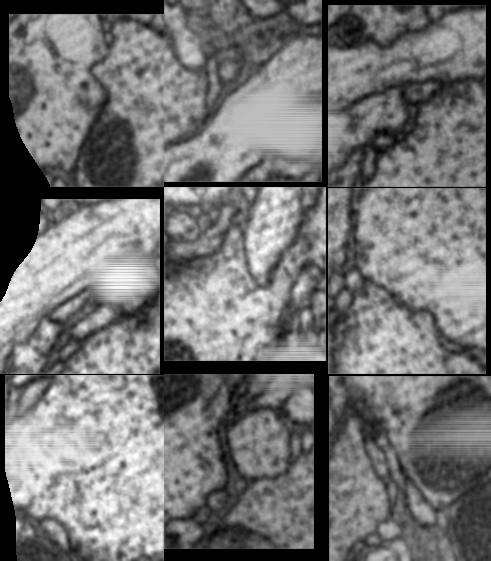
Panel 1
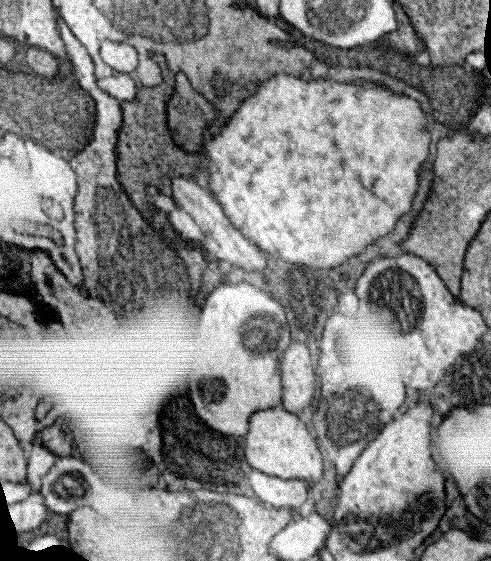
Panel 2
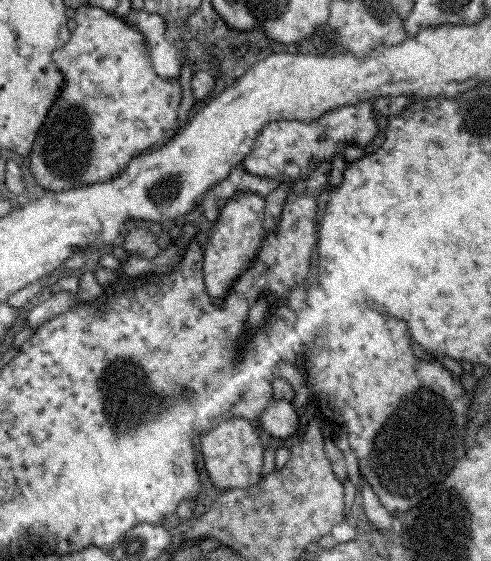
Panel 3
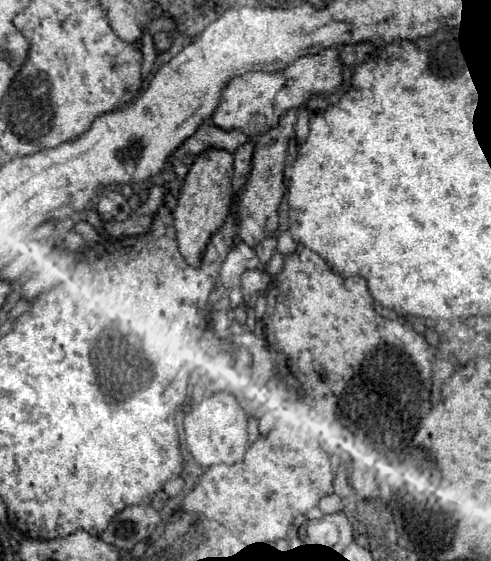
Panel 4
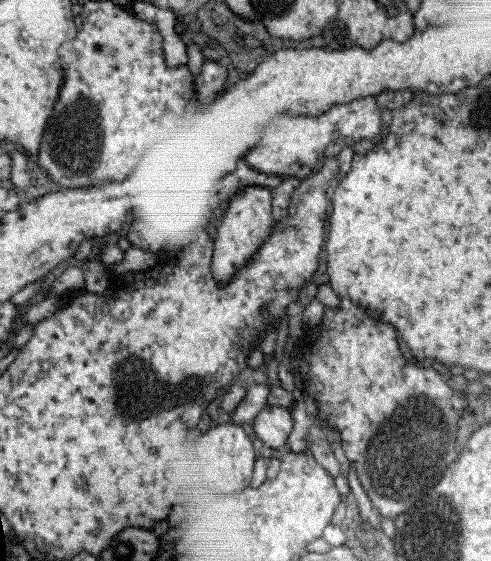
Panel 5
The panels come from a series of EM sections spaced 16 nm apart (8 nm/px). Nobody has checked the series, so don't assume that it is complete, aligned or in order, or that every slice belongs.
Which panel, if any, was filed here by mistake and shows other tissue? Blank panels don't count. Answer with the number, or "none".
2

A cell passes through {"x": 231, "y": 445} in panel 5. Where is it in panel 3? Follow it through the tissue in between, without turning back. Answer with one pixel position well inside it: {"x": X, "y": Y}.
{"x": 234, "y": 454}

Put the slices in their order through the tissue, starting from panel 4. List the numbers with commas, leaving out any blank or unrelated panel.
4, 1, 3, 5

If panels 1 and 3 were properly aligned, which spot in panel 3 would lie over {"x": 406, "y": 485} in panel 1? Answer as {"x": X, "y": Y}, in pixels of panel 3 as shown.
{"x": 363, "y": 490}

